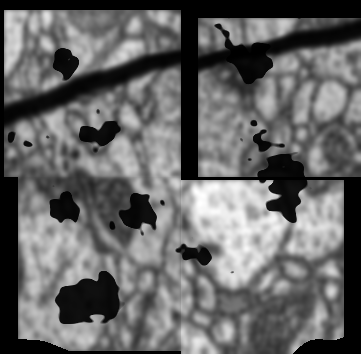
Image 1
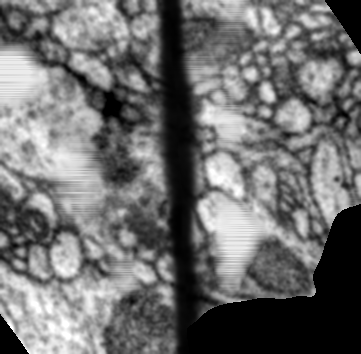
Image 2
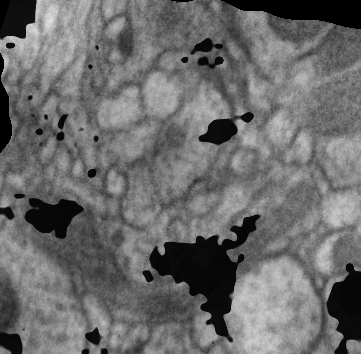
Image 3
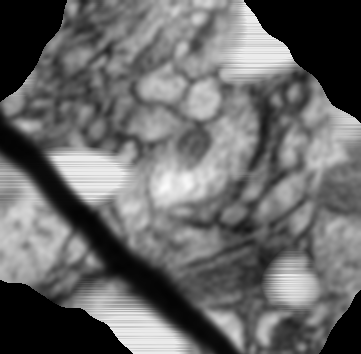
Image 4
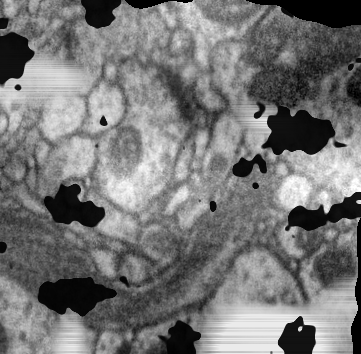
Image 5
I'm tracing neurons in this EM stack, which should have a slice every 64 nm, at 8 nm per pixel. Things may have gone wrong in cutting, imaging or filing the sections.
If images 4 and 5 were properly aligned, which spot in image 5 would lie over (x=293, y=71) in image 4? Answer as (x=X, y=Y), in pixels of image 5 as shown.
(x=164, y=28)

